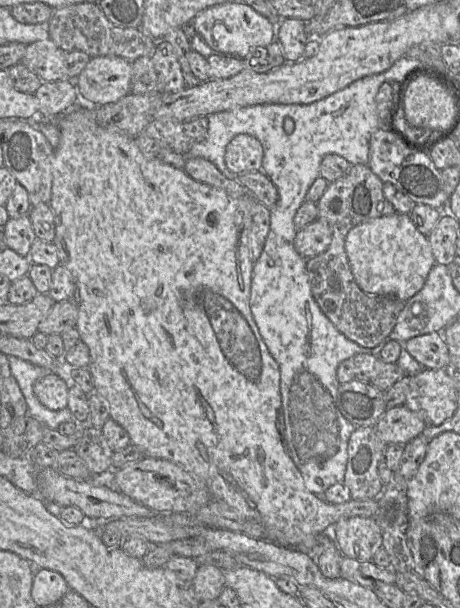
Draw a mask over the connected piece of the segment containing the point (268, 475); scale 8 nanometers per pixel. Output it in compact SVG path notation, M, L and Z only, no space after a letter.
M79 100L77 107L74 107L69 111L63 113L56 119L56 123L60 131L60 142L54 151L52 161L52 190L49 205L54 214L55 237L53 243L57 248L59 264L65 267L65 269L70 274L74 284L74 294L71 301L73 301L77 307L78 317L76 328L79 332L80 340L87 345L90 353L90 363L88 368L94 381L94 393L102 396L108 401L110 418L116 421L127 431L131 439L130 444L138 447L143 452L144 457L154 457L172 461L183 468L185 471L195 475L205 483L209 492L211 493L213 500L224 502L245 518L260 523L267 531L267 541L271 541L280 546L287 548L296 548L299 543L301 543L304 539L307 539L309 536L322 536L322 532L330 524L334 524L341 519L350 517L373 517L378 510L378 502L376 499L351 499L341 504L330 504L323 499L323 495L315 495L309 492L304 485L304 480L301 472L291 457L288 455L281 441L282 413L280 369L278 363L270 354L254 321L250 309L251 280L254 262L251 258L249 250L249 233L252 225L251 211L253 205L253 196L248 192L248 197L233 198L222 189L218 189L214 186L194 180L183 169L171 166L158 158L146 157L137 147L134 141L135 137L127 136L121 132L116 131L115 129L106 129L99 126L92 118L92 112L87 110L87 105L89 104Z

